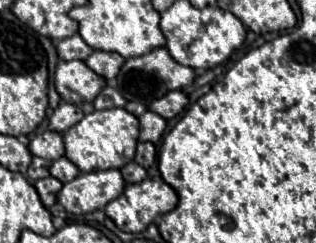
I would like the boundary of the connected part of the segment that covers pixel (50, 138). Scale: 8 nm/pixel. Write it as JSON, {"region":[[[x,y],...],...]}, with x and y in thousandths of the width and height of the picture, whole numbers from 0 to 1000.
{"region":[[[142,535],[117,560],[98,568],[92,601],[104,642],[123,642],[123,650],[142,650],[142,658],[180,658],[199,642],[199,601],[193,601],[193,551],[180,543],[161,543],[161,535]]]}

